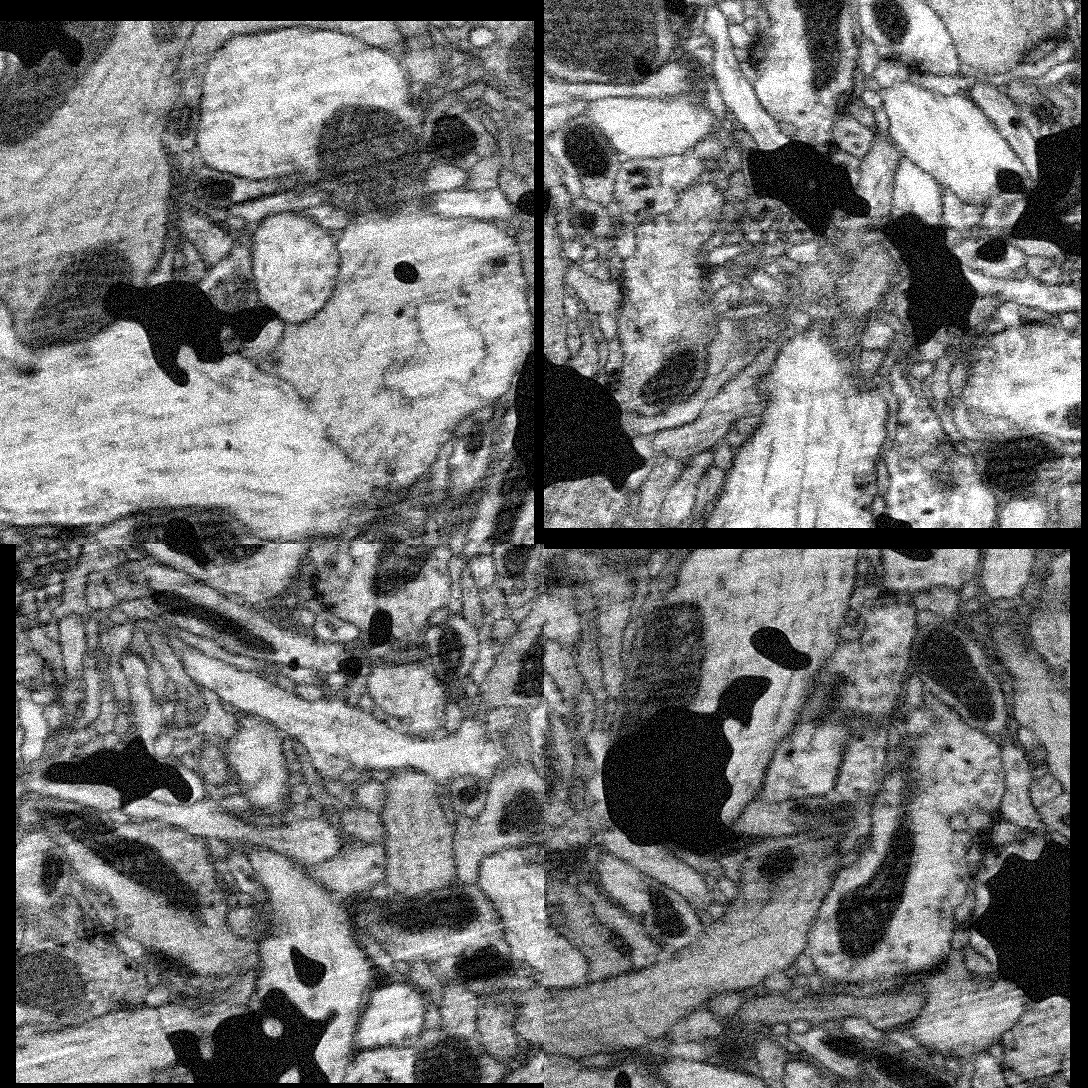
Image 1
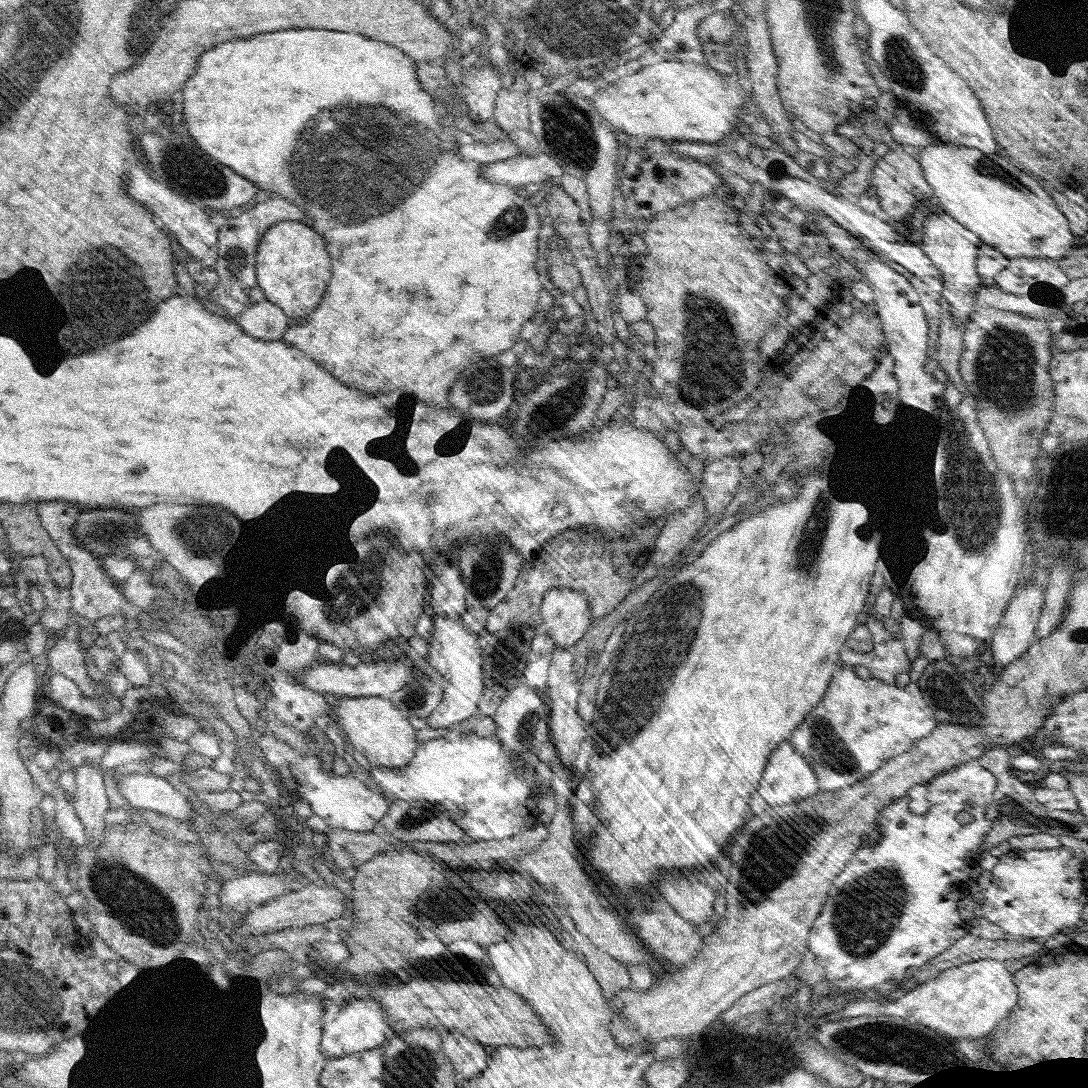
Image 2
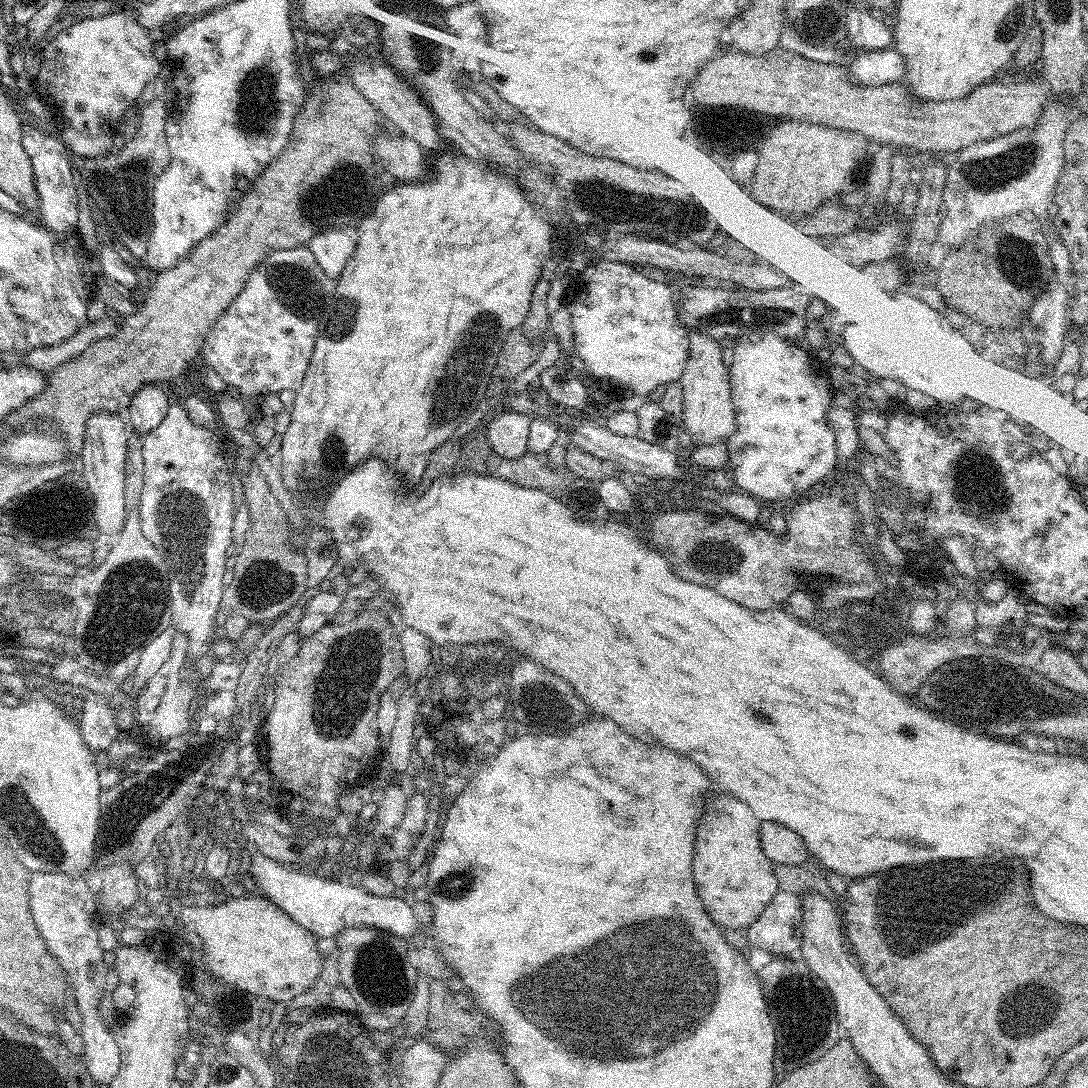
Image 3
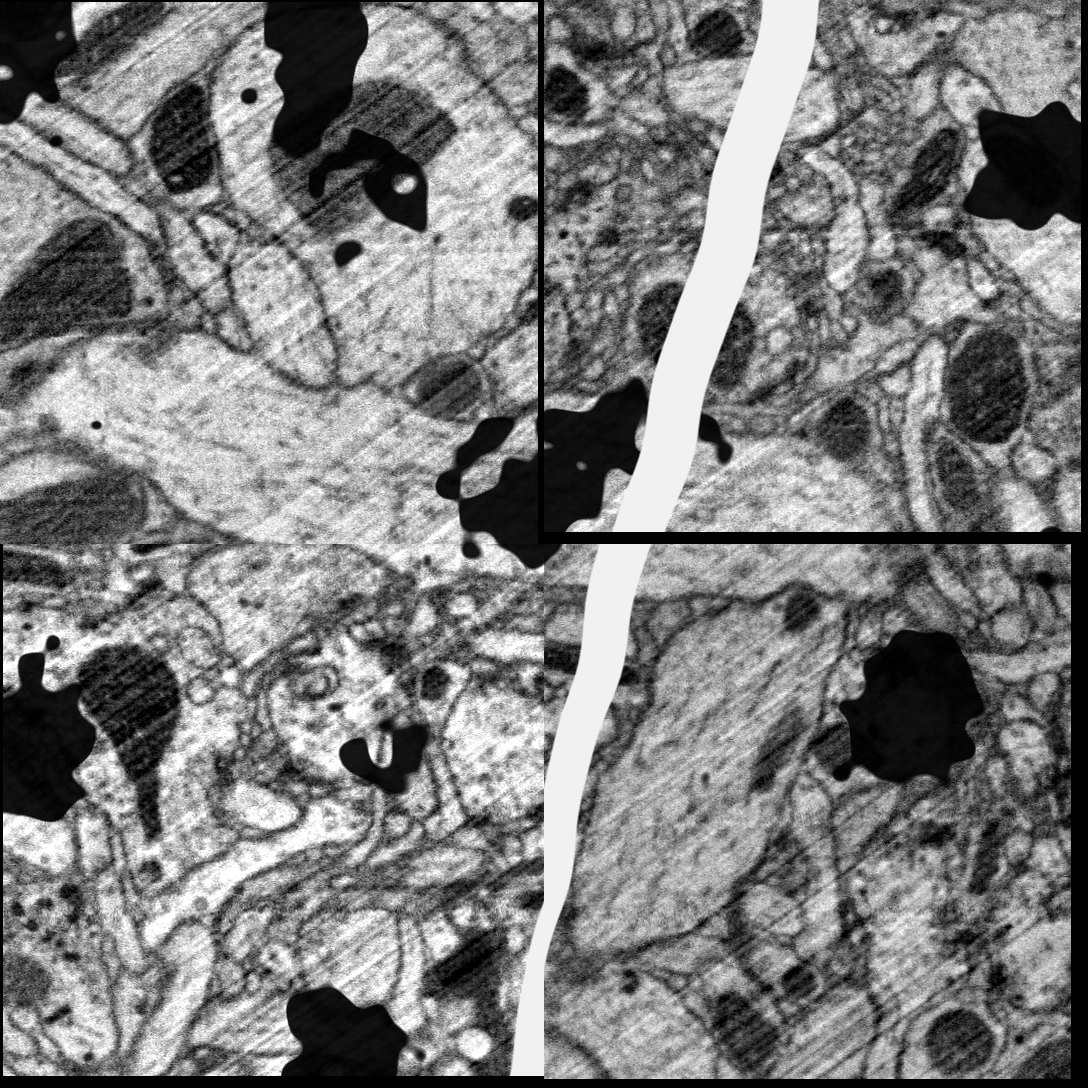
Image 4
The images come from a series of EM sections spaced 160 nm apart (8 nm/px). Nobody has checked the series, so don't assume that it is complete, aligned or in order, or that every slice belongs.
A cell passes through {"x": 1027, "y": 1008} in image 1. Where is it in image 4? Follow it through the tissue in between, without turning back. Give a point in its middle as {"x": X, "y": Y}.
{"x": 1052, "y": 1065}

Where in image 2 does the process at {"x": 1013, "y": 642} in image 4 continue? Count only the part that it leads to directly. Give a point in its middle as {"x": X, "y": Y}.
{"x": 1016, "y": 635}

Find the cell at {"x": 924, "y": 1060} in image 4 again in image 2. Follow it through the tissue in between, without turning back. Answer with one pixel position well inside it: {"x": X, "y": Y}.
{"x": 970, "y": 1000}

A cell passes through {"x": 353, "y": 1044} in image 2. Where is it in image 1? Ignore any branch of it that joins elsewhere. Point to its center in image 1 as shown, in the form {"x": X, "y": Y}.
{"x": 392, "y": 1018}

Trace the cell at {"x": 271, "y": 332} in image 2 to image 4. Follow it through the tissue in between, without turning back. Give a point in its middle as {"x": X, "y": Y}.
{"x": 232, "y": 330}

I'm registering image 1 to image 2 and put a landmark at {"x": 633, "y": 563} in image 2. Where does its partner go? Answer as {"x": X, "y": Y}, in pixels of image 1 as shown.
{"x": 618, "y": 591}

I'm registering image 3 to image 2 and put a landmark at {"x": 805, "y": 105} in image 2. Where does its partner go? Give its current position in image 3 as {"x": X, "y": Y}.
{"x": 186, "y": 935}

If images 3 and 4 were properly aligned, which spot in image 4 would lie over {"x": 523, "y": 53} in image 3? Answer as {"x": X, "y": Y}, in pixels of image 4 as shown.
{"x": 657, "y": 1020}

